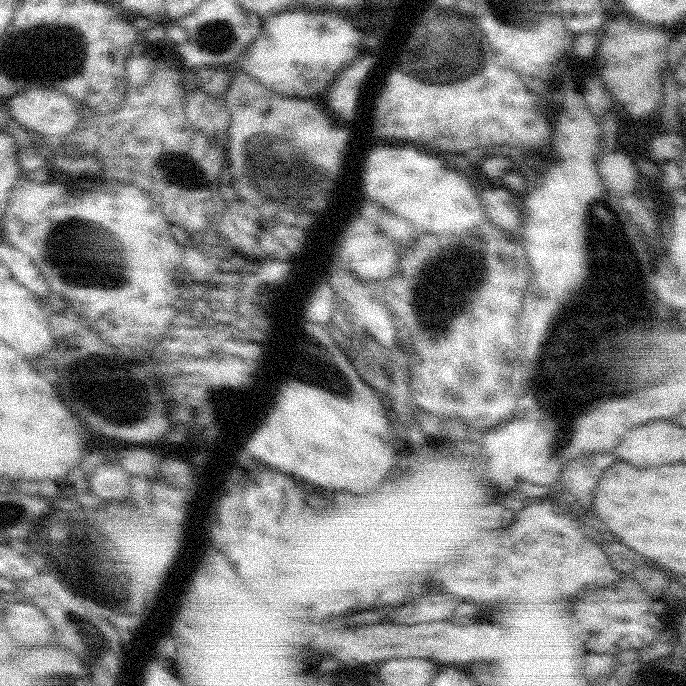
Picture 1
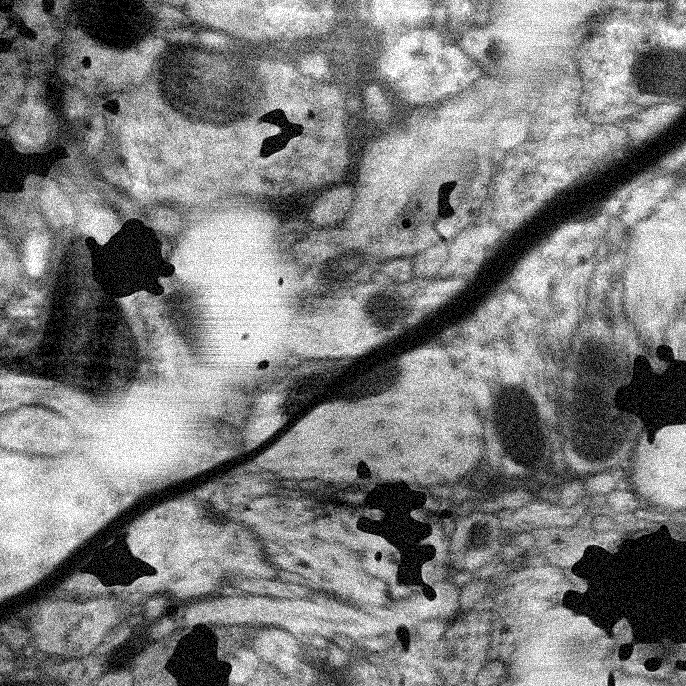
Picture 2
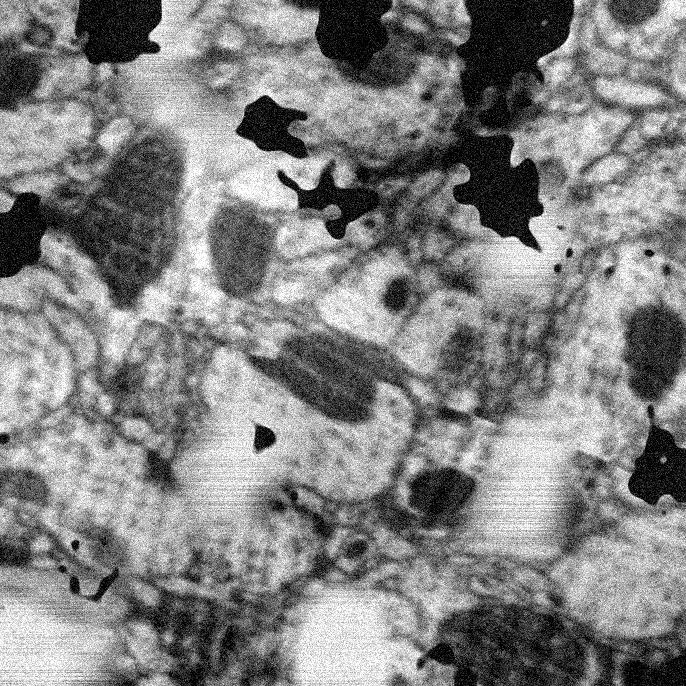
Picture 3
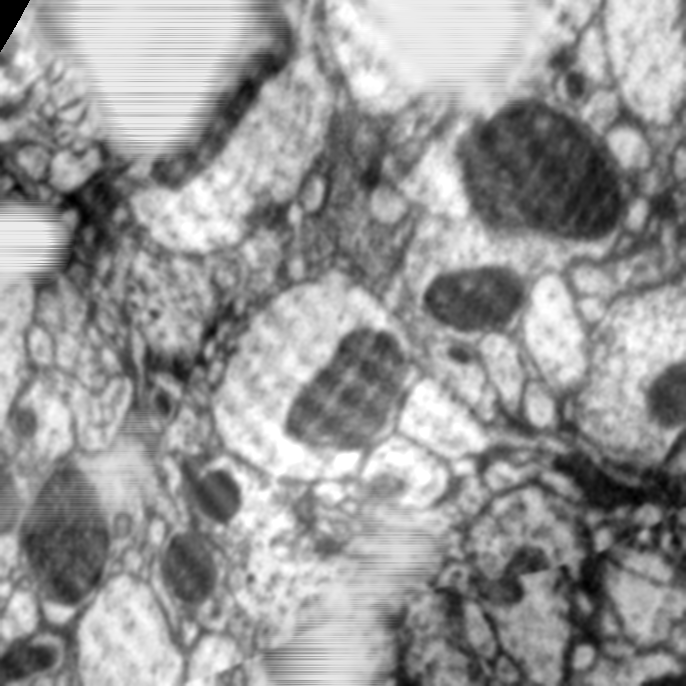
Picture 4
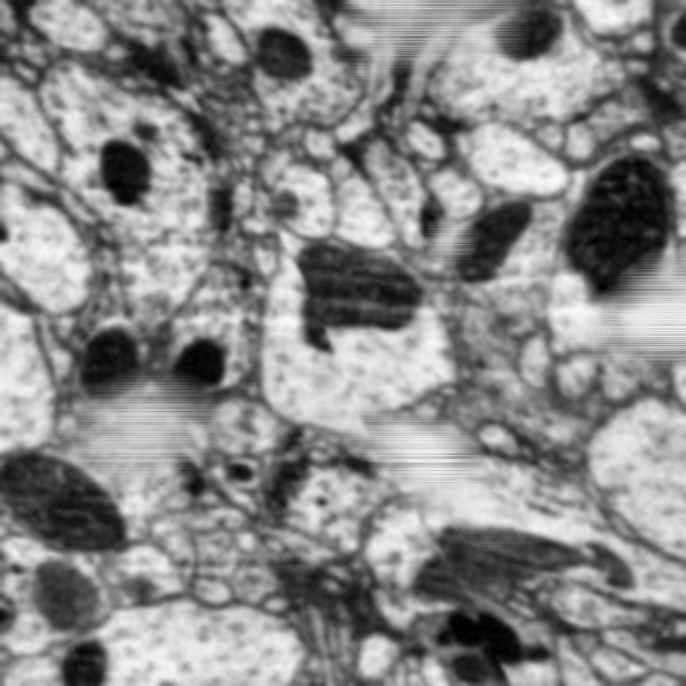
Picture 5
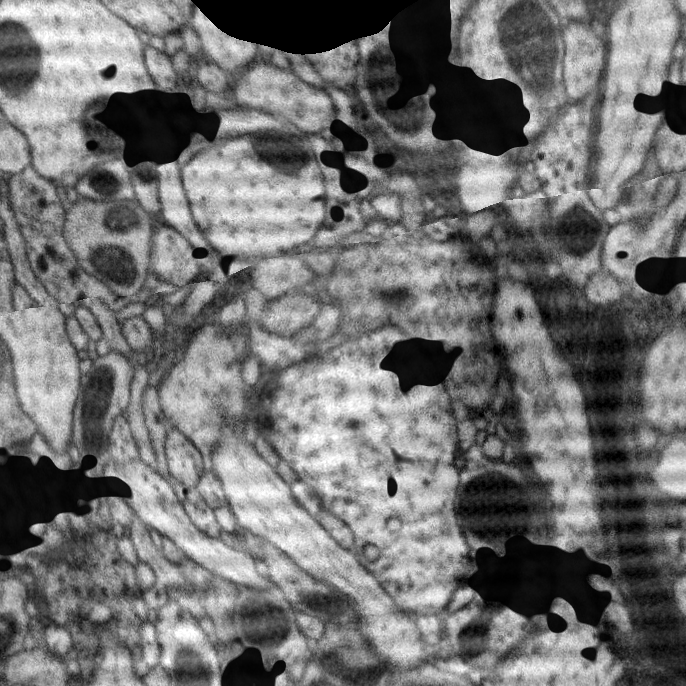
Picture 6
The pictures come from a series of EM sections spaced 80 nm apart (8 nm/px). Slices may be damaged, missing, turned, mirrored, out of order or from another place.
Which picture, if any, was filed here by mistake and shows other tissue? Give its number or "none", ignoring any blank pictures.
6

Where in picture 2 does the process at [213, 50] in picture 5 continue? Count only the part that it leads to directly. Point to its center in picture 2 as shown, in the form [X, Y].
[510, 131]

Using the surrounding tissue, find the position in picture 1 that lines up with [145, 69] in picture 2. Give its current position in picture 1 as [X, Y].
[491, 46]

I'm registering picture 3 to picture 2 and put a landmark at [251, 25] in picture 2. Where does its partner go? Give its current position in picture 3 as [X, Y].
[441, 8]

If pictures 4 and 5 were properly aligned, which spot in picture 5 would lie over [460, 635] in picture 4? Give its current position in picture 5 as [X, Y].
[208, 43]

